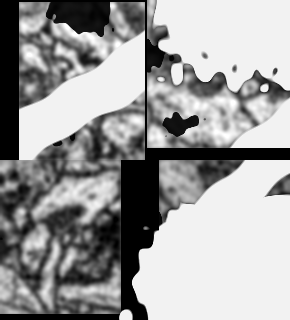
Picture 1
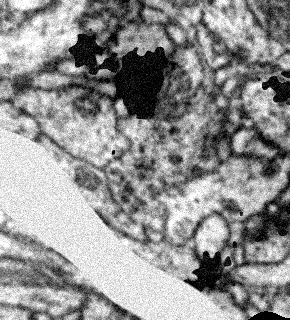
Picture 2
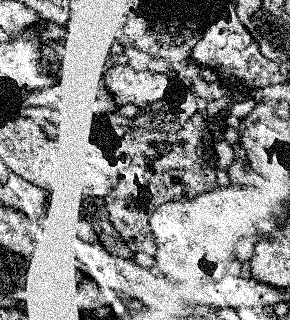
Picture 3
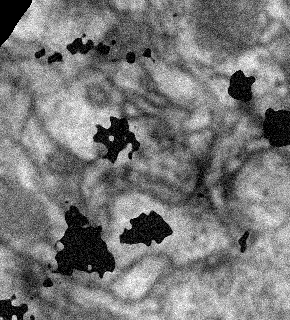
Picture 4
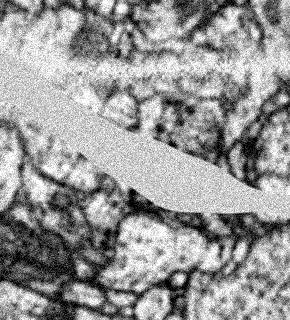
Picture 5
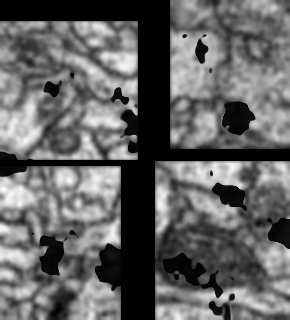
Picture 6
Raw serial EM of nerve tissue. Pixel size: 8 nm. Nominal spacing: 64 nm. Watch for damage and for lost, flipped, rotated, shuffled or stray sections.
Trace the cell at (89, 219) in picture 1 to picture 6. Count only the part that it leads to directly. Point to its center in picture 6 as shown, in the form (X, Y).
(184, 64)

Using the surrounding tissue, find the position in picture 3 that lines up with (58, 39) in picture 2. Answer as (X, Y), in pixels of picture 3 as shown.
(22, 61)

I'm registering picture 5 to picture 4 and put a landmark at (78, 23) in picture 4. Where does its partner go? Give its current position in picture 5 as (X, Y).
(54, 16)

